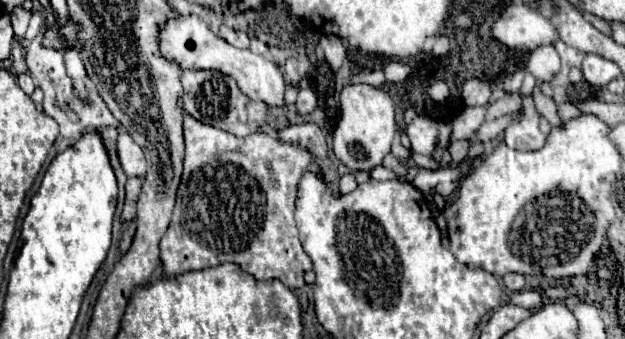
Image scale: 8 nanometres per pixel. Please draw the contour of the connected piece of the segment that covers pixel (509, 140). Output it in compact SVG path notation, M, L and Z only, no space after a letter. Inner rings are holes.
M526 96L522 102L524 116L520 122L514 122L506 128L506 144L514 150L540 150L546 144L546 134L538 128L538 110L532 96Z

